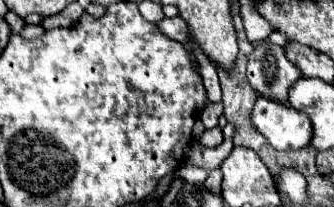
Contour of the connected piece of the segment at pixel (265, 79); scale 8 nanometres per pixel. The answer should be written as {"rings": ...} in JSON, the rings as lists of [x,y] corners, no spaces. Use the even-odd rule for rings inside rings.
{"rings":[[[259,46],[247,60],[247,80],[255,94],[287,104],[291,86],[299,80],[299,70],[283,56],[283,46]]]}

